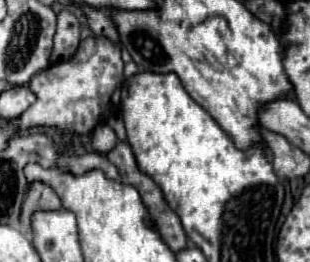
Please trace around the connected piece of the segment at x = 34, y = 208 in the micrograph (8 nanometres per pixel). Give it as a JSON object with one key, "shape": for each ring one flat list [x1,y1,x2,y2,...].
{"shape":[[40,182,30,184,26,202,22,206,22,216,20,216,20,230,24,234,32,234,32,214,40,212,40,210,60,210,60,198,56,196,56,192]]}

